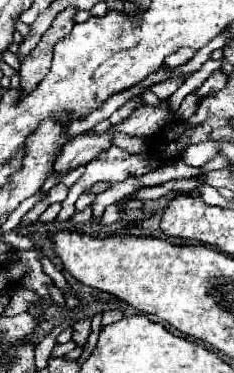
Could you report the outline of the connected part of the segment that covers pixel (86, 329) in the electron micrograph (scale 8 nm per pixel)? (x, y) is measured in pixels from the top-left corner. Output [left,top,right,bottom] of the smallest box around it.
[73,320,91,346]

